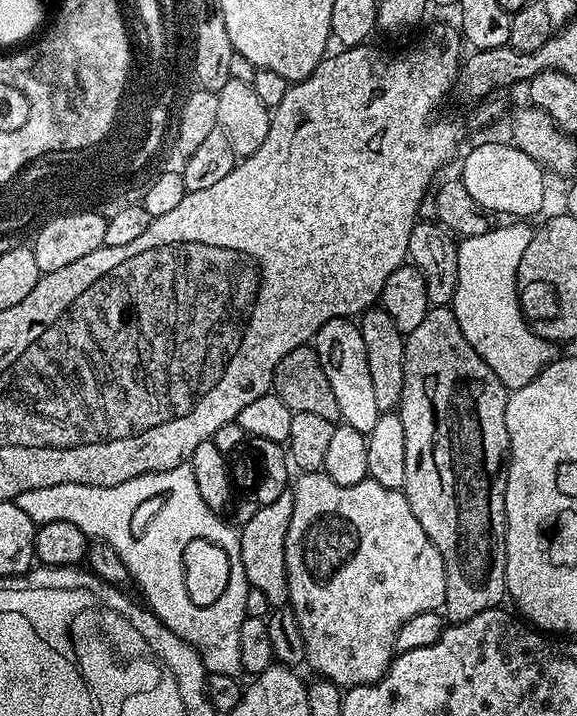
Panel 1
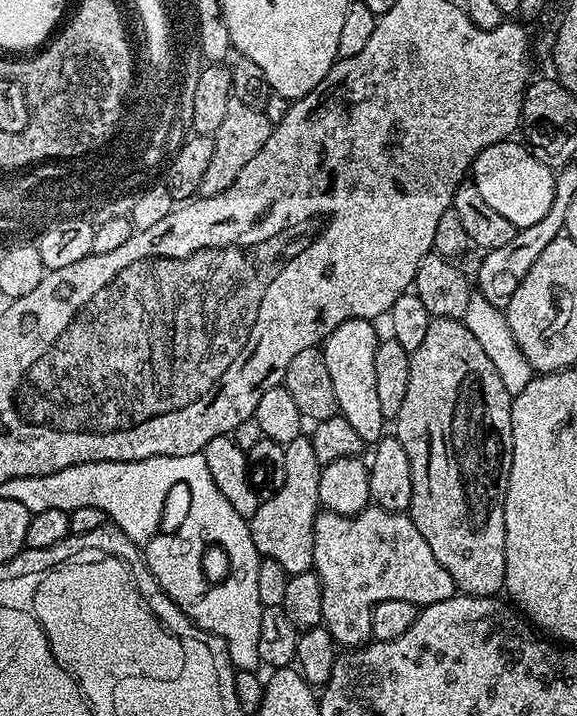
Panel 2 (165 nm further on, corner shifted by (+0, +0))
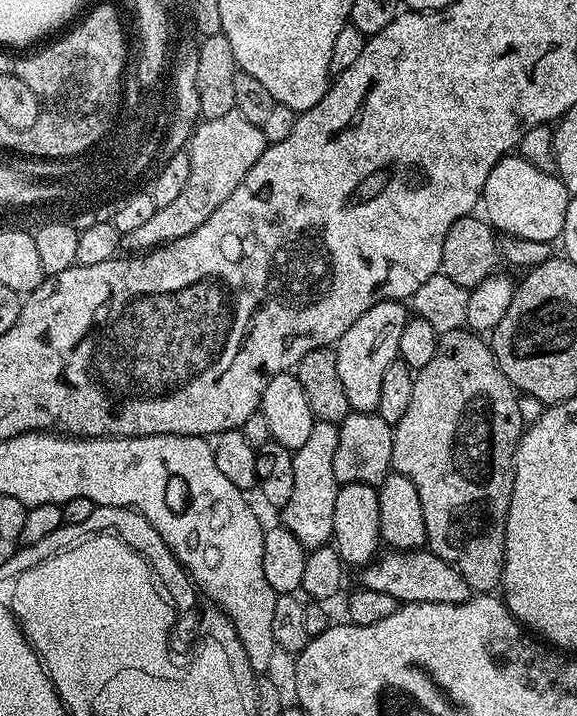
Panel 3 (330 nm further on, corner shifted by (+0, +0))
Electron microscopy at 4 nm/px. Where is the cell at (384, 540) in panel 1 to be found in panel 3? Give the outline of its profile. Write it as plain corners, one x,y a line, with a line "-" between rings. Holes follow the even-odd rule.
388,550
375,562
363,565
359,583
370,590
382,590
382,594
390,594
398,602
421,604
422,602
442,602
443,604
461,604
466,602
473,590
442,558
427,550
401,552

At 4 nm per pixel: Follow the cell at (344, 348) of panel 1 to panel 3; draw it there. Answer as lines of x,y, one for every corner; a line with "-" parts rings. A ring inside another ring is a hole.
401,301
378,302
378,306
370,306
370,310
366,310
366,314
362,314
362,318
336,341
338,374
353,412
376,412
378,397
382,395
382,378
400,355
398,342
402,339
402,326
406,326
409,319
409,309

